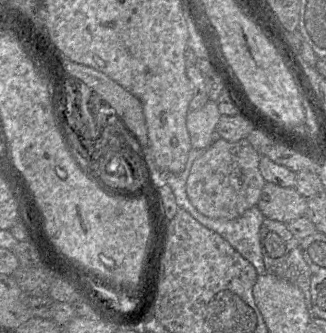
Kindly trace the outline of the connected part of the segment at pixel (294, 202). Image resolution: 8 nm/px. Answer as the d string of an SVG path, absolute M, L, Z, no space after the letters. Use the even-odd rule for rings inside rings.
M265 182L256 206L265 218L288 223L306 215L307 198L295 187L281 187Z

